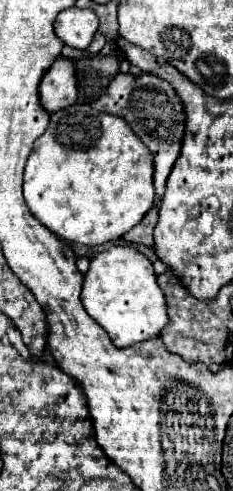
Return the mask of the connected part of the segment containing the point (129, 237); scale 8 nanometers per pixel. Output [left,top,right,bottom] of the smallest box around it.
[123,208,157,246]

